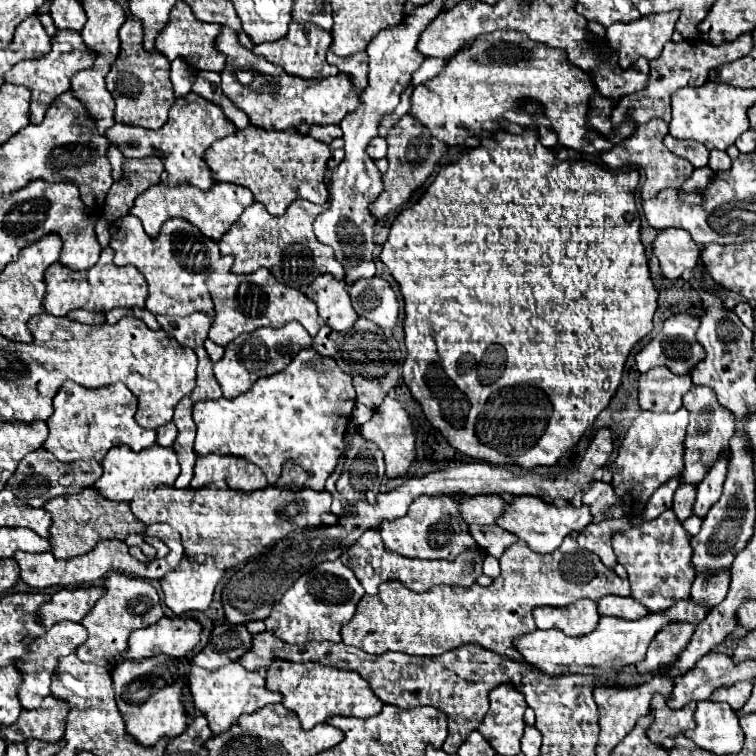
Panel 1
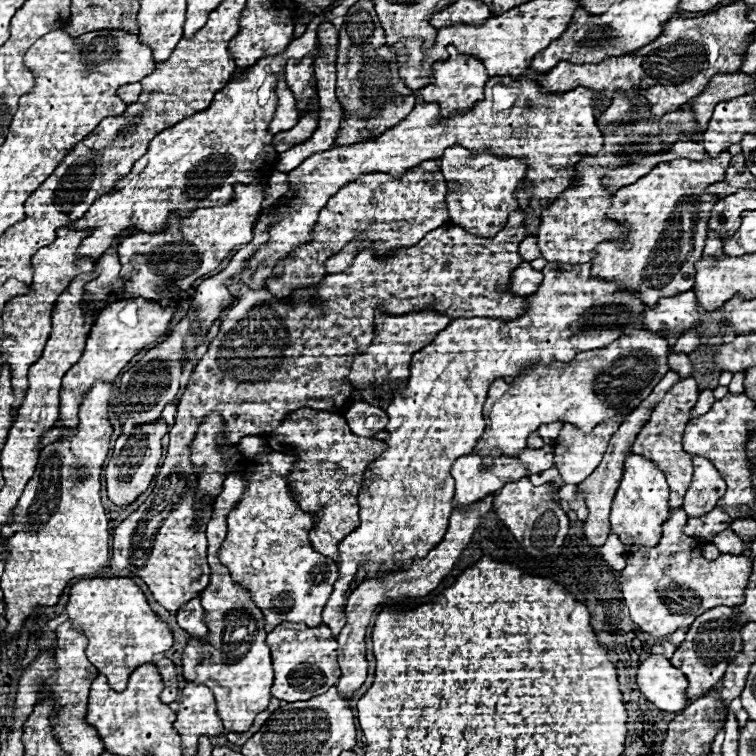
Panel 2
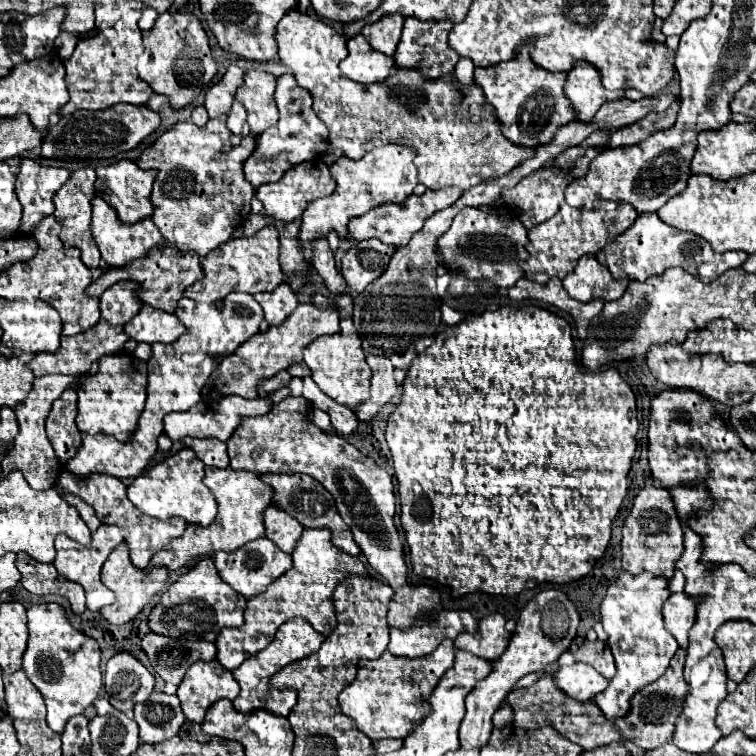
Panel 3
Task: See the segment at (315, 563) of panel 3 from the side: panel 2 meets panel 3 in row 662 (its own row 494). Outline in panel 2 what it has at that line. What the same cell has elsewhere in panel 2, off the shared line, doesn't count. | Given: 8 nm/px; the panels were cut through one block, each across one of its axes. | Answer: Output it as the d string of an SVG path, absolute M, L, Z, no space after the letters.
M240 472L228 474L222 494L212 506L212 518L206 528L208 538L208 564L210 564L210 584L200 594L204 606L204 624L208 626L208 638L200 642L198 638L188 638L182 654L182 676L188 682L204 684L214 692L218 704L218 716L228 732L248 732L256 714L264 712L270 704L270 686L274 680L270 650L266 646L264 616L260 608L248 598L248 592L232 582L226 566L218 560L218 550L226 540L226 514L242 498L246 484Z

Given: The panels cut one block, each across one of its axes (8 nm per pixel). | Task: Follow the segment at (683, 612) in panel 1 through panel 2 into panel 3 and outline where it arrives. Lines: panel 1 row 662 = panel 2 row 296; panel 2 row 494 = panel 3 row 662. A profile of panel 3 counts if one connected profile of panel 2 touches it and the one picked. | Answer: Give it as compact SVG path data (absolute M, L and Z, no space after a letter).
M444 640L432 654L422 656L422 658L396 658L388 650L376 658L376 660L360 660L358 662L358 674L356 680L340 692L340 706L344 708L344 714L350 716L356 726L370 736L372 740L382 740L382 738L406 738L420 720L424 720L430 712L430 694L438 680L444 676L444 672L454 664L454 642Z

